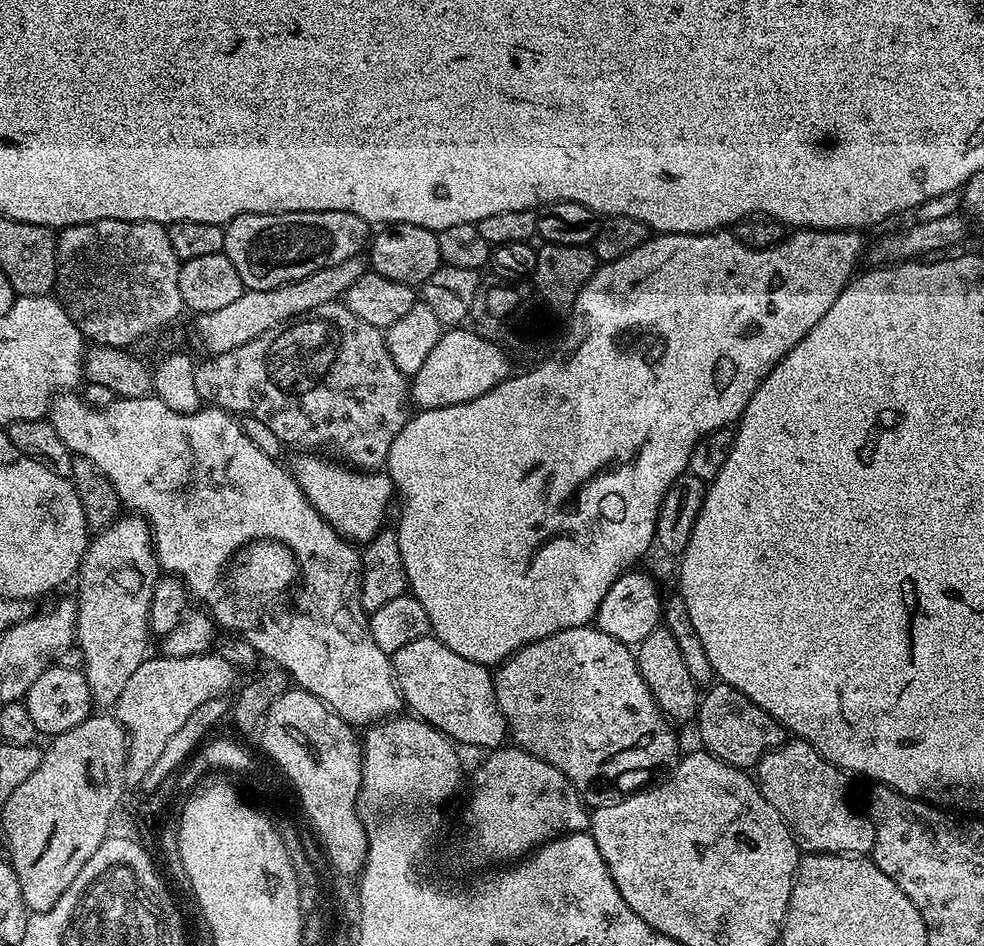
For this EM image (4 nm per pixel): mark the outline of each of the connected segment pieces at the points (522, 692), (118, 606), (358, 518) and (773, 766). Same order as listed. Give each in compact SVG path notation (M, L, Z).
M585 626L550 634L509 656L494 672L496 701L513 740L524 751L554 766L571 784L616 780L627 772L652 772L681 759L669 717L658 706L636 665L633 649L600 628Z
M139 514L121 515L109 528L104 528L89 539L88 549L84 551L84 560L80 563L78 573L80 596L78 595L76 600L75 643L84 655L82 671L90 686L93 705L115 705L122 690L126 690L126 682L130 682L134 670L138 670L138 666L142 666L142 662L149 655L150 598L154 594L160 571L156 549L152 547L152 529L149 528L148 521Z
M300 454L294 467L298 486L306 498L322 514L322 518L339 536L349 542L367 542L385 527L384 515L388 512L388 503L394 497L392 479L376 470L353 470L341 466L335 459L319 460L316 454Z
M792 738L767 752L754 766L754 779L766 802L770 802L770 806L774 806L774 810L778 810L778 814L787 822L801 853L839 852L841 856L868 856L871 853L876 827L861 809L859 812L852 805L852 800L848 797L849 777L843 768L822 758L822 754L818 754L818 750L814 750L814 746L810 746L805 740Z

